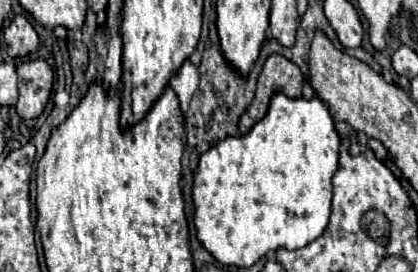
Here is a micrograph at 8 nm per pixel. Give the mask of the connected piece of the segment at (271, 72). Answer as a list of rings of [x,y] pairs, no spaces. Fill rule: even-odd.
[[[269,55],[257,81],[255,99],[245,111],[245,115],[241,115],[239,119],[239,131],[247,133],[257,121],[265,117],[269,101],[275,93],[285,93],[287,97],[295,99],[301,97],[301,87],[303,73],[299,71],[299,67],[283,55]]]

